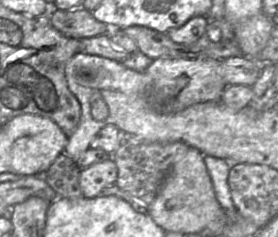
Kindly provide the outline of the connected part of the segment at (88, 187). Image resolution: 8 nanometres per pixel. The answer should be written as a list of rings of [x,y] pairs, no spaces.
[[[113,157],[82,169],[80,171],[80,188],[83,197],[100,196],[104,188],[116,184],[117,176],[118,170]]]

